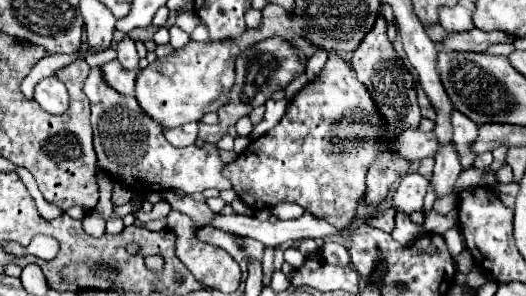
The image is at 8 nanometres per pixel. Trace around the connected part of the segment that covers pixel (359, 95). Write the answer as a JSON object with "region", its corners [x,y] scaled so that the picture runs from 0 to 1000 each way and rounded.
{"region":[[[627,176],[624,209],[616,216],[608,257],[586,277],[548,351],[540,399],[510,453],[475,480],[475,493],[437,554],[426,561],[422,588],[441,615],[449,649],[460,649],[460,682],[483,709],[510,709],[532,682],[563,682],[582,716],[597,723],[608,743],[627,750],[639,770],[665,770],[677,736],[677,703],[684,669],[696,655],[696,588],[711,554],[722,500],[741,507],[753,527],[764,527],[779,547],[825,527],[837,507],[829,453],[802,446],[791,432],[772,432],[749,459],[726,459],[738,446],[738,419],[722,385],[722,365],[707,338],[700,297],[677,264],[677,236],[662,223],[639,176]]]}

